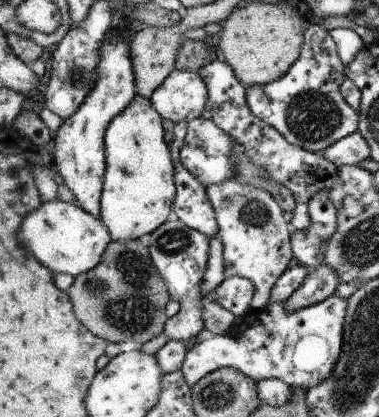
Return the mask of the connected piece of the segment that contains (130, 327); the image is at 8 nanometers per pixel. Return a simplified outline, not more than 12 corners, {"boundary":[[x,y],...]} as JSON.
{"boundary":[[144,239],[111,241],[69,293],[110,342],[144,344],[171,295]]}

